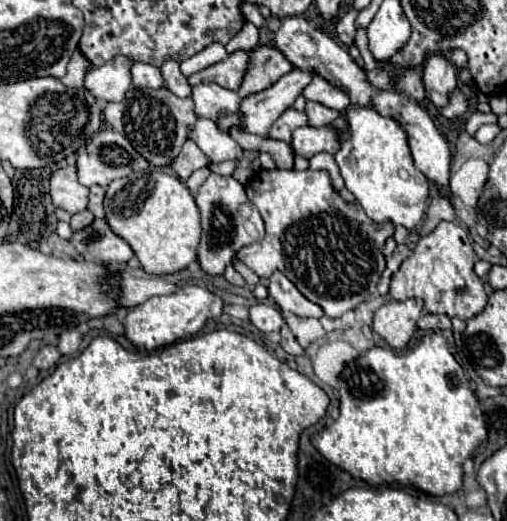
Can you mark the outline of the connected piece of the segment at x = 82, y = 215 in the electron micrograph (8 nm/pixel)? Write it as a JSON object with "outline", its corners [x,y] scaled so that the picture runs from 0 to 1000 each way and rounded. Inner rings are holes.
{"outline":[[[170,401],[170,405],[146,409],[146,413],[142,413],[142,424],[138,424],[138,432],[142,432],[142,440],[146,440],[146,443],[158,443],[158,440],[174,436],[181,424],[185,424],[185,417],[181,417],[181,409]]]}

